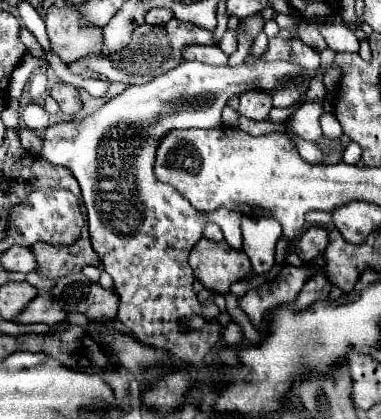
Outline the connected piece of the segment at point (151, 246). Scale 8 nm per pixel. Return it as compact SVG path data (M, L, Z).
M183 62L179 64L177 68L161 74L159 78L151 80L149 84L143 84L143 86L129 86L123 94L107 100L95 114L79 120L79 122L59 122L59 124L53 124L45 130L45 142L43 142L43 150L41 150L41 158L49 160L49 162L61 162L61 166L69 168L73 172L73 176L77 178L79 186L81 186L81 192L83 192L83 200L85 200L85 208L87 208L87 222L89 222L89 234L91 234L91 244L93 244L93 250L99 254L107 274L113 278L113 290L117 292L121 304L119 304L119 314L117 314L117 320L123 322L131 332L133 336L147 344L147 346L155 346L155 348L163 348L163 350L169 350L171 354L175 354L177 358L193 364L195 370L203 370L201 362L203 362L203 356L215 346L215 336L193 336L197 334L197 330L181 330L179 328L179 318L181 316L193 316L193 314L203 314L205 312L205 306L199 304L191 284L193 284L193 270L187 262L189 258L189 252L193 250L193 246L203 238L203 230L205 230L205 224L209 222L215 222L223 234L225 234L225 240L233 246L233 248L241 248L241 214L237 212L227 212L227 210L215 210L215 212L209 212L209 214L201 214L197 212L189 200L185 200L173 186L169 184L163 184L155 178L153 174L153 166L155 166L155 154L157 154L157 146L161 144L161 138L165 138L165 134L169 134L171 130L175 128L213 128L213 126L221 126L221 112L223 108L227 106L227 102L233 98L233 96L239 96L243 92L249 92L249 90L261 90L261 92L273 92L273 90L279 90L283 88L285 84L303 84L305 80L305 68L299 66L299 64L291 64L291 62L255 62L253 66L247 66L247 64L241 64L241 66L209 66L209 64L201 64L201 62Z

